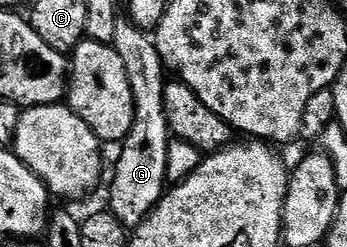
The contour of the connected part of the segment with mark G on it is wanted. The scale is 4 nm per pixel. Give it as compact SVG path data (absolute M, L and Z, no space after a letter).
M129 18L116 22L116 38L113 42L116 54L124 62L128 82L132 86L134 99L134 121L132 130L121 141L122 153L114 164L114 177L110 180L111 212L127 230L133 230L144 222L144 218L161 202L167 191L166 167L168 146L172 139L170 123L164 110L164 90L168 83L168 69L156 50L153 35L147 29L136 26Z

